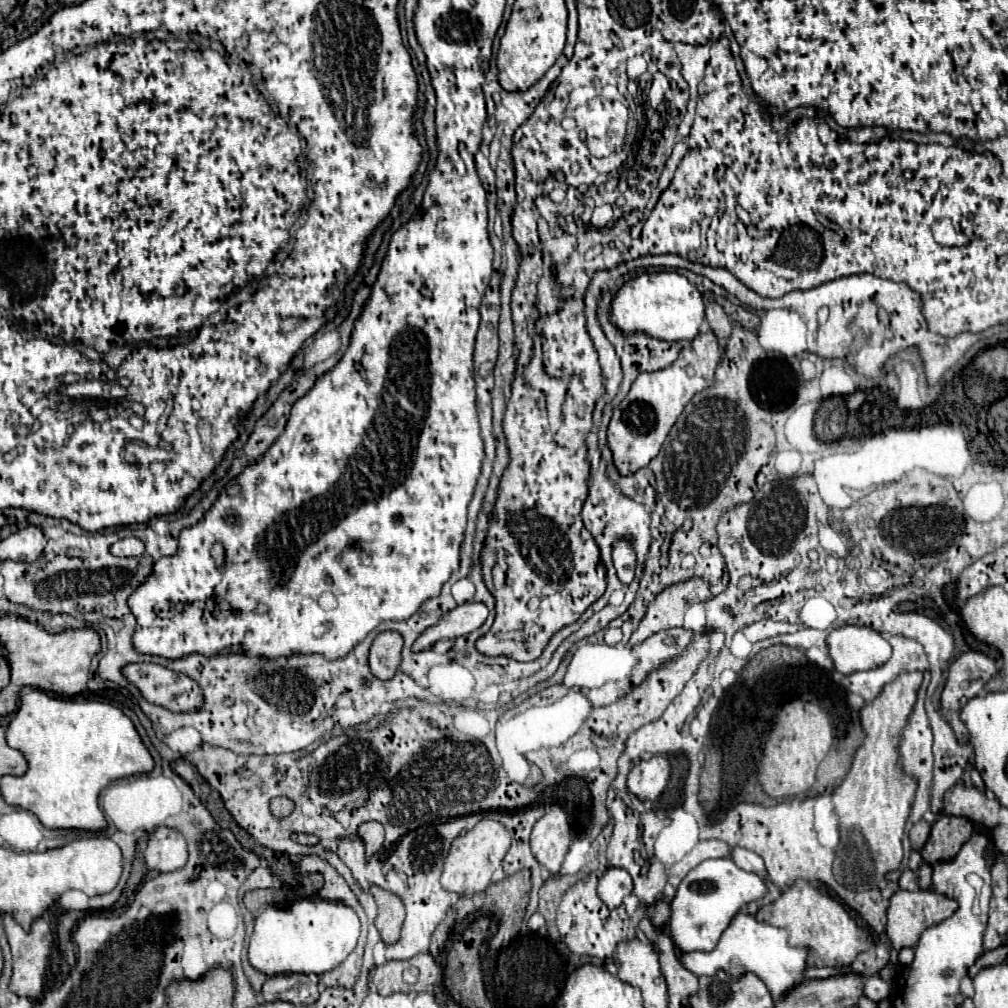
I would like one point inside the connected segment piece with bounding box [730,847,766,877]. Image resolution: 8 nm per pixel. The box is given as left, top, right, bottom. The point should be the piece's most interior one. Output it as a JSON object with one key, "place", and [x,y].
{"place":[748,860]}

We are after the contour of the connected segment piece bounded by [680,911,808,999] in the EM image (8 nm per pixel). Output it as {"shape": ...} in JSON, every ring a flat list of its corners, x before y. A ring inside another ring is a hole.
{"shape":[[740,911,736,919,728,925,728,929,722,933,716,949,682,953,680,963,694,975,702,977,702,975,716,975,718,969,730,971,730,965,736,961,746,971,756,973,766,983,766,987,772,991,772,997,780,999,788,989,804,981,802,973,806,969,806,953,808,953,806,949,788,945,788,937,784,929,778,929,768,923,760,923,756,921,756,917]]}

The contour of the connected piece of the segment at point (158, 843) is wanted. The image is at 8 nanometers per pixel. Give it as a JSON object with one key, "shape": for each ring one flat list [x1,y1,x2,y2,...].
{"shape":[[158,827,148,841,148,847,144,851,144,861,148,869,154,871,176,871,186,865,188,849,186,839,170,827]]}

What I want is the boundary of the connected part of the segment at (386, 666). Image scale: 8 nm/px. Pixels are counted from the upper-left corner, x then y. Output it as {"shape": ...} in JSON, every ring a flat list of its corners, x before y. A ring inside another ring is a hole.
{"shape":[[398,631,380,633,370,647,370,671,378,679,392,679,400,665,402,635]]}

